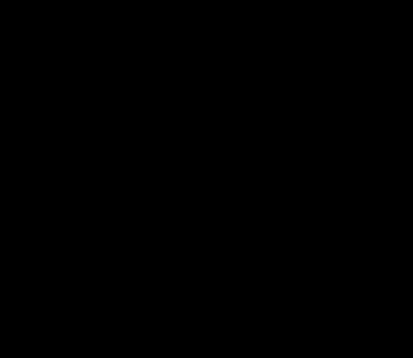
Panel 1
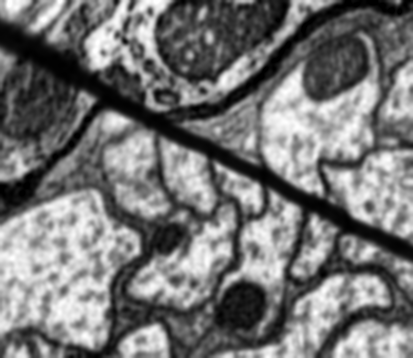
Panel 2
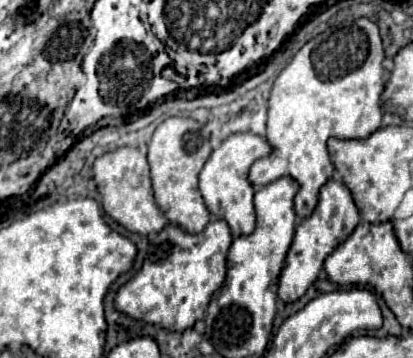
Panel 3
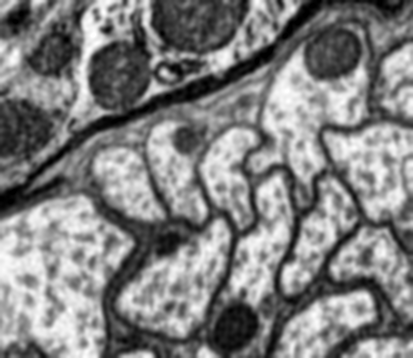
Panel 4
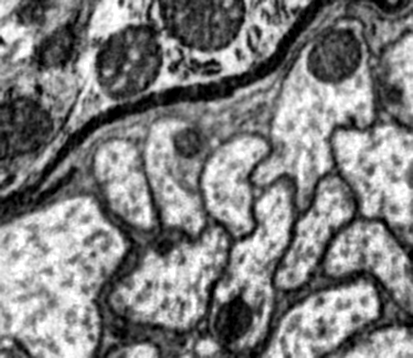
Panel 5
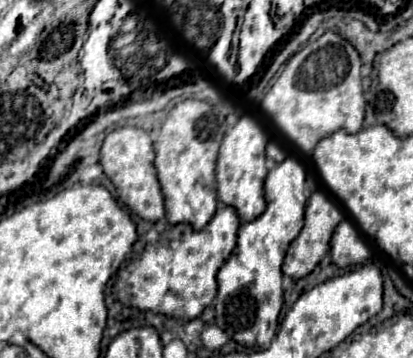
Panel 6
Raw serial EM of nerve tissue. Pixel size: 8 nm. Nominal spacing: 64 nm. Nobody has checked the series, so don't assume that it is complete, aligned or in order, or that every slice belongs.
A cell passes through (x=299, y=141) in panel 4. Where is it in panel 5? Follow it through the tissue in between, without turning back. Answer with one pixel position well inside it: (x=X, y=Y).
(x=310, y=108)

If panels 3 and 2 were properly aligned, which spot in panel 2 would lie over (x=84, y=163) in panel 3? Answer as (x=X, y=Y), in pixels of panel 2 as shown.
(x=91, y=147)

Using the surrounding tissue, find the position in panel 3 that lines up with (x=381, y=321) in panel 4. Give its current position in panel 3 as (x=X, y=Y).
(x=381, y=320)

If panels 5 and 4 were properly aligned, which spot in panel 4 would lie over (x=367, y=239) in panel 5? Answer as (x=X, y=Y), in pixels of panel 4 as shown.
(x=372, y=244)

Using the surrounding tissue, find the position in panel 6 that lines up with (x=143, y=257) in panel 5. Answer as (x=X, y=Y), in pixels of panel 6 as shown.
(x=150, y=248)

